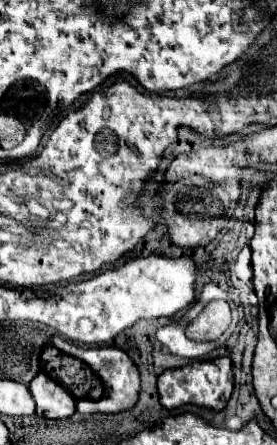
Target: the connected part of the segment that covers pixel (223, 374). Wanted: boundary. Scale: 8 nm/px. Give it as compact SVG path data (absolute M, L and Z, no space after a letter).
M217 357L209 361L197 361L185 367L167 369L157 379L159 389L159 401L165 409L177 409L181 405L201 405L209 409L223 409L231 397L233 391L233 369L231 369L229 357Z

